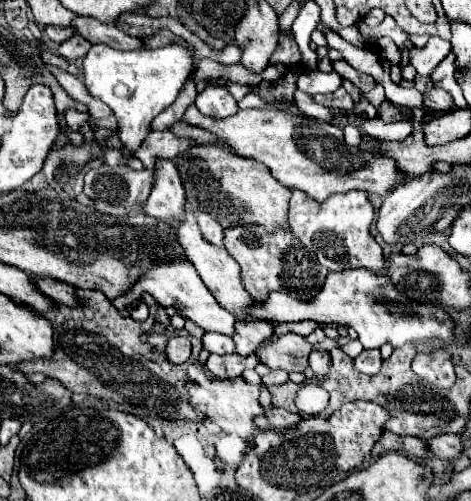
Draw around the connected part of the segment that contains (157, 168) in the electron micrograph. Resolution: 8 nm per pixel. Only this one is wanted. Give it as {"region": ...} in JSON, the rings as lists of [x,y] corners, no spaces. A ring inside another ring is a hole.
{"region":[[[158,159],[154,165],[154,183],[148,201],[144,203],[144,213],[162,221],[176,221],[184,213],[184,187],[180,185],[178,171],[172,161]]]}

